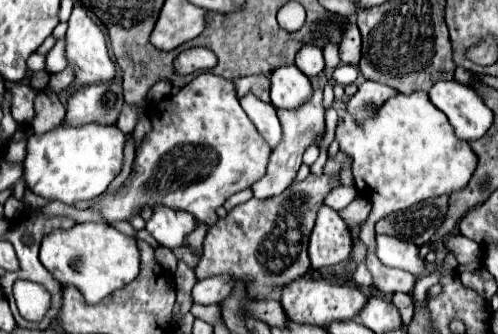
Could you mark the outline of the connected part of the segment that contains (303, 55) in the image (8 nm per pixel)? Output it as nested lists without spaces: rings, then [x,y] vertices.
[[[306,44],[304,48],[298,50],[296,54],[296,66],[306,74],[306,76],[316,76],[324,70],[324,58],[322,58],[322,50]]]

